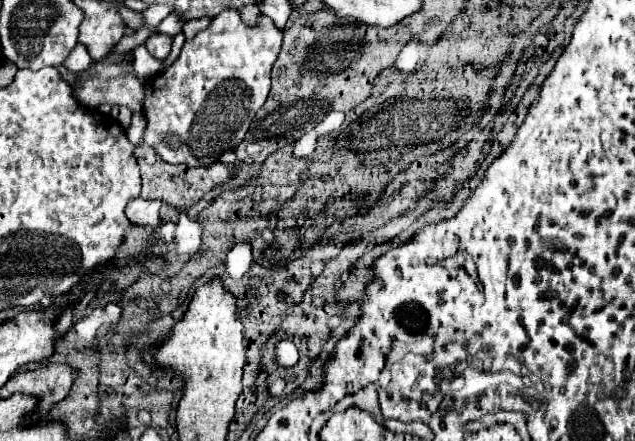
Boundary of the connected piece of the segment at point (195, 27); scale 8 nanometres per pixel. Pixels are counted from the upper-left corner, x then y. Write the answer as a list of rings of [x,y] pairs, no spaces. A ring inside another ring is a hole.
[[[202,18],[201,20],[191,20],[183,26],[182,32],[185,38],[193,38],[197,32],[204,30],[209,26],[210,19]]]

